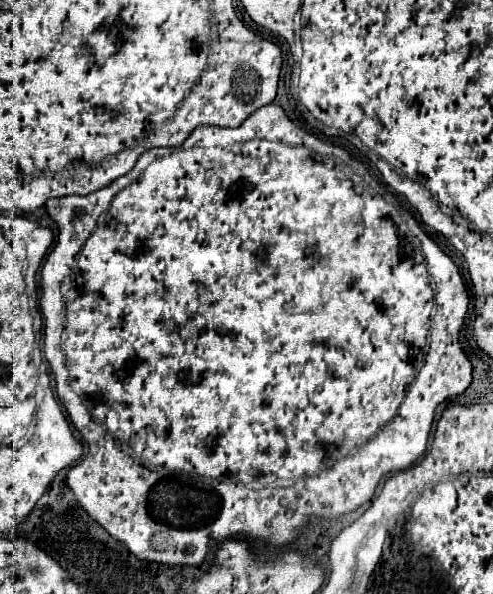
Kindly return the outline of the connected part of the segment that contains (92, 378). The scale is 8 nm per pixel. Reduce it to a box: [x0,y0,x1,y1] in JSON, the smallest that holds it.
[41,104,473,568]

